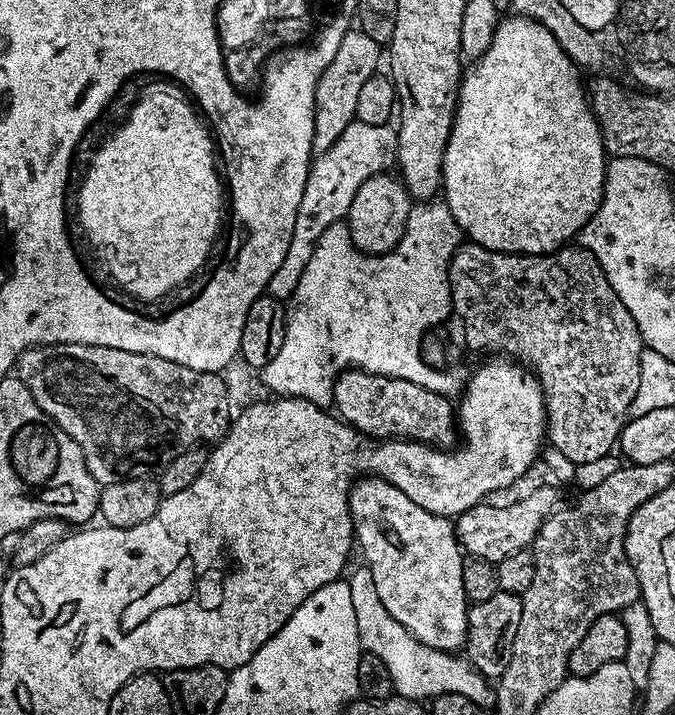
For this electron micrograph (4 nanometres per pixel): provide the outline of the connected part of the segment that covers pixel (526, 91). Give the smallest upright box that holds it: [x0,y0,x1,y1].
[442,14,606,256]

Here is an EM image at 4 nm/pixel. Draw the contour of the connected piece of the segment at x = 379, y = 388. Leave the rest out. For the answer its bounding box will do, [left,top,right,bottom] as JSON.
[332,370,458,450]

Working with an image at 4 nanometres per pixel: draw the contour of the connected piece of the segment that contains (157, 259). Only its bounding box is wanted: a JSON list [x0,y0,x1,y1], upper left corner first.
[78,92,221,300]

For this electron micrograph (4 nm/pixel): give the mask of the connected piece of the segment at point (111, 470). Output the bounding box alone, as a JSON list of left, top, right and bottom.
[14,344,230,486]

